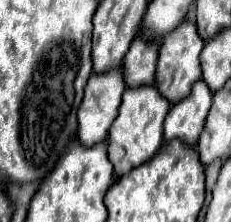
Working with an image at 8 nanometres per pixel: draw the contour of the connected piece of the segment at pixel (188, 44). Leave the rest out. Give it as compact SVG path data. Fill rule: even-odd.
M192 21L182 23L182 29L174 29L174 33L170 33L170 37L166 37L166 41L160 45L154 85L158 85L158 91L164 97L170 97L172 103L178 103L180 99L184 99L190 93L192 85L200 79L200 75L202 75L202 69L200 69L202 47L204 47L204 39L198 35L196 23L192 23Z

